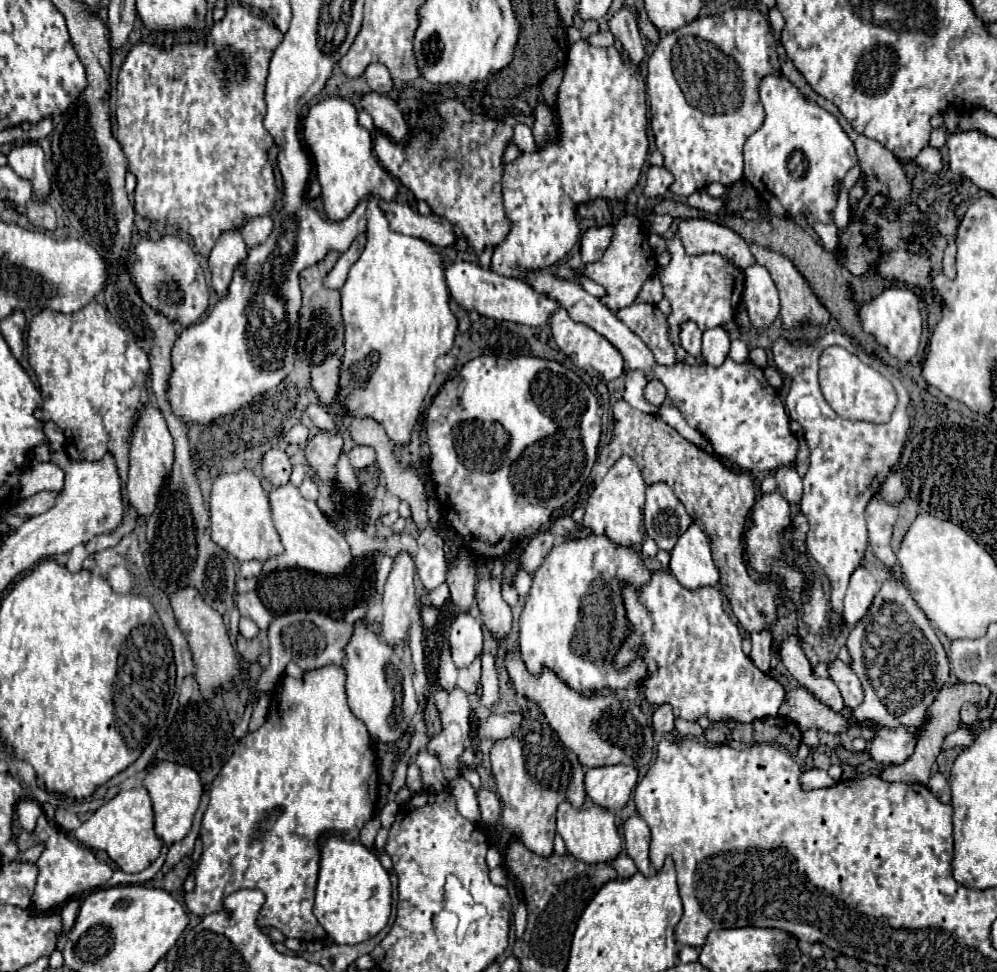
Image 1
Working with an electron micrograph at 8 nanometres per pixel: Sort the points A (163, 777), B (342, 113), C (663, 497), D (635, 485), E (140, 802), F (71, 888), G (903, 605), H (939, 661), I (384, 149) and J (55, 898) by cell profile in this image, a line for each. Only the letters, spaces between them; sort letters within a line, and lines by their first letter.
A
B
C
D
E
F J
G H
I

